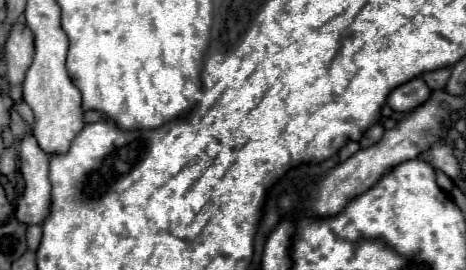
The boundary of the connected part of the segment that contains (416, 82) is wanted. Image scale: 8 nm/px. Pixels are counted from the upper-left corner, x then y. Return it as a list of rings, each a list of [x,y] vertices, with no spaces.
[[[416,77],[416,79],[410,79],[410,81],[402,83],[400,87],[396,87],[396,89],[388,95],[388,105],[390,105],[394,111],[408,113],[408,111],[412,111],[414,107],[422,105],[428,97],[430,97],[428,85],[426,85],[420,77]]]

